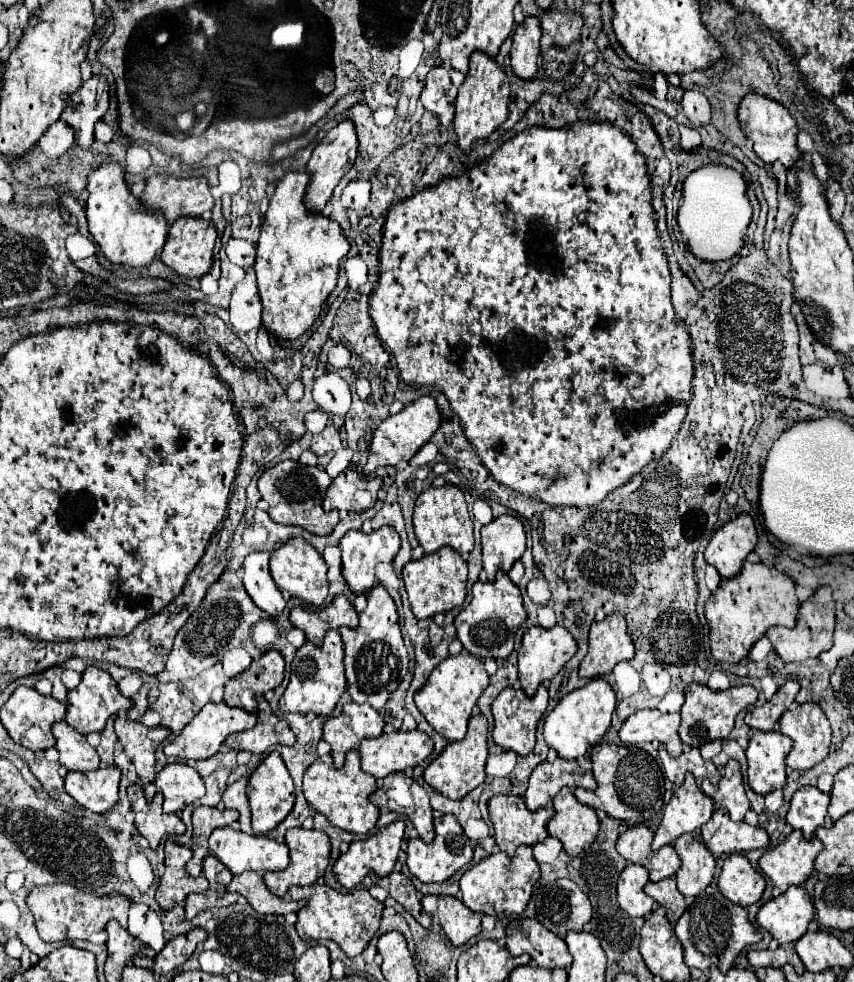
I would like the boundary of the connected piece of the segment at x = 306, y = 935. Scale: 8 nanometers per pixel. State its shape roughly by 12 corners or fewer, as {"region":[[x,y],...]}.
{"region":[[323,883],[291,887],[307,899],[295,929],[305,941],[331,939],[347,957],[379,929],[383,903],[367,889]]}

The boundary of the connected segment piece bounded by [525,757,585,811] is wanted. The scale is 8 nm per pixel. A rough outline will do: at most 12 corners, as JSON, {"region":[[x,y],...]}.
{"region":[[577,761],[539,763],[529,777],[527,809],[549,807],[561,787],[579,787]]}

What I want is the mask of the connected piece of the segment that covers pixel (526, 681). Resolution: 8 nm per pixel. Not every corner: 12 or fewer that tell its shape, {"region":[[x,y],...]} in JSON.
{"region":[[565,627],[527,629],[519,681],[531,697],[575,655]]}

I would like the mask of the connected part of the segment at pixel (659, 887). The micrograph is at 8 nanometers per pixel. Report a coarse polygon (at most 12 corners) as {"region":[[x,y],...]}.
{"region":[[673,877],[649,881],[643,891],[667,909],[671,925],[687,907]]}

